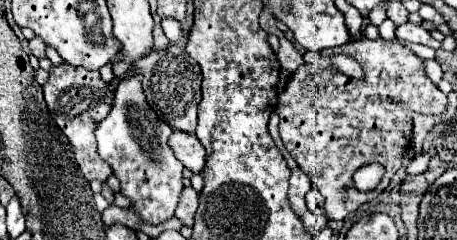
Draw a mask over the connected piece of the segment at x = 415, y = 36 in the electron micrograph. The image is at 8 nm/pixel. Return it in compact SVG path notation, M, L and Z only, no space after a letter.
M406 22L404 26L398 26L396 28L396 40L426 44L426 46L432 46L436 50L440 48L440 42L436 42L428 30L424 30L420 24L414 24L414 22Z

